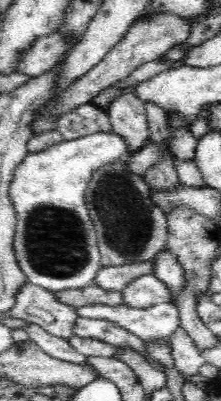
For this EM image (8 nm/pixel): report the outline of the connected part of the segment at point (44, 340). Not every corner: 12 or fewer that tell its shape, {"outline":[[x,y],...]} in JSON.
{"outline":[[29,323],[31,340],[52,358],[89,365],[66,339]]}

